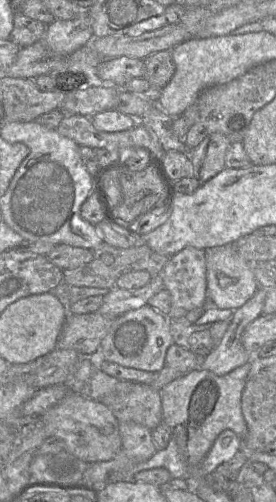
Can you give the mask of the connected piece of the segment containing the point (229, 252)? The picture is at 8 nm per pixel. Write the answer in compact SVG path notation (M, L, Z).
M232 244L206 251L206 282L208 302L218 309L234 311L250 300L259 288L251 263L243 259Z

